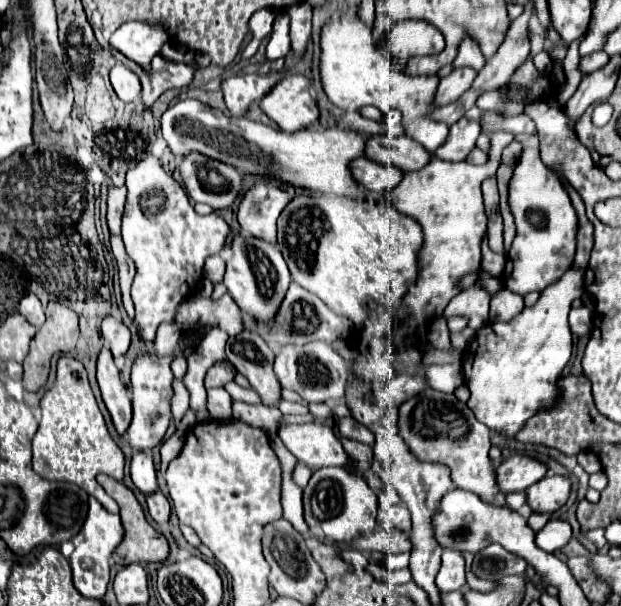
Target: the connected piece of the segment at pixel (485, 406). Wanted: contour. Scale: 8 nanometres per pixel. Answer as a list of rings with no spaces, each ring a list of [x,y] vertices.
[[[571,266],[557,282],[541,292],[541,298],[533,306],[513,318],[513,322],[489,322],[477,330],[475,340],[465,350],[463,376],[471,390],[467,406],[489,430],[515,436],[537,406],[549,406],[557,398],[557,378],[561,378],[561,370],[573,350],[567,314],[573,300],[585,292],[583,276],[585,270]]]

